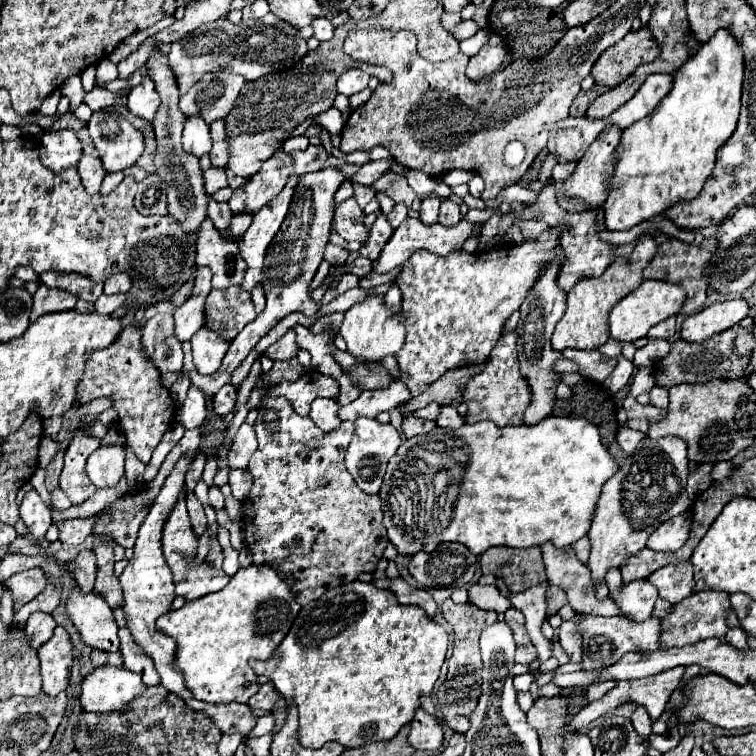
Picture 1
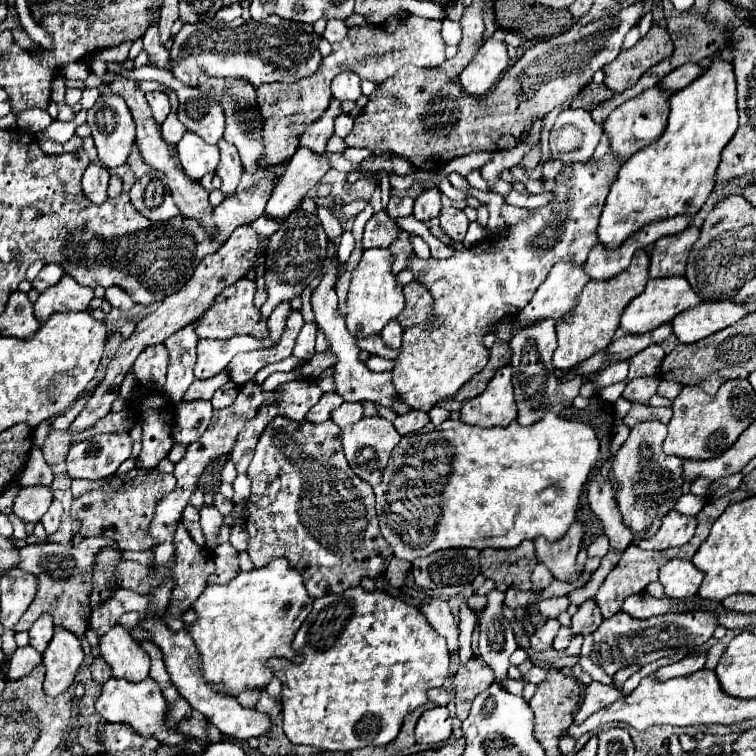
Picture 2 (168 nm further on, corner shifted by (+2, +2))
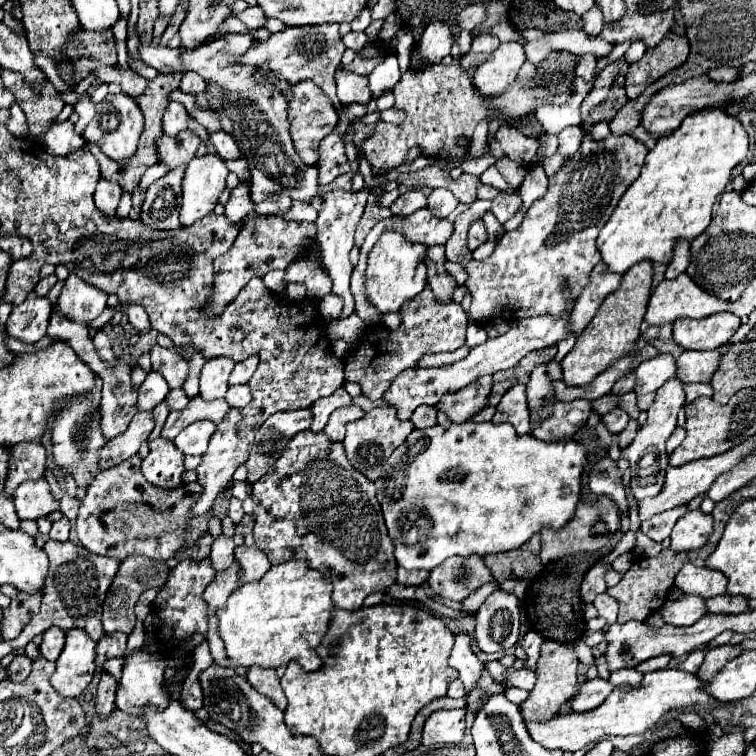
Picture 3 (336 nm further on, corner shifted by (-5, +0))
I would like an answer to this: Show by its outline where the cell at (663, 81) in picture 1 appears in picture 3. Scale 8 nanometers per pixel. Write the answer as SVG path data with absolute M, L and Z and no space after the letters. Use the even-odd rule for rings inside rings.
M719 67L719 69L711 69L707 75L713 81L735 81L741 73L741 67Z

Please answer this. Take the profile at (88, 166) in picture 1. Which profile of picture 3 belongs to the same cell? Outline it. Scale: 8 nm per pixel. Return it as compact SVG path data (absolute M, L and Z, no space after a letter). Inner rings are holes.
M101 179L95 191L95 205L103 215L115 215L115 209L119 205L121 199L121 187L113 181L105 181Z

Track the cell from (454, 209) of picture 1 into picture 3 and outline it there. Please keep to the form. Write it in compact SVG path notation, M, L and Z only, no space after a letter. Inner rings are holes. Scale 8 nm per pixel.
M475 221L473 225L471 225L471 229L469 229L469 249L471 251L475 251L481 243L485 243L487 241L487 231L485 231L485 225L483 225L483 221Z

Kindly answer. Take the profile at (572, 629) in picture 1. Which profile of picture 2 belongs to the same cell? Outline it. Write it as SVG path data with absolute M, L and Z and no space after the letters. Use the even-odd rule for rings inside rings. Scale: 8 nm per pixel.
M588 599L588 601L584 601L584 603L578 607L576 615L572 615L570 631L572 631L572 635L582 635L582 637L586 637L586 635L590 635L600 623L602 623L602 615L600 615L600 611L598 611L598 605L596 605L596 601Z

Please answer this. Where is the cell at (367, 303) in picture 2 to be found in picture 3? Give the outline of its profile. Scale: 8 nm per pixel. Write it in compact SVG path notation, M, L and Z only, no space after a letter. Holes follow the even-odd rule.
M385 231L375 247L369 251L367 263L367 295L381 313L399 311L399 307L419 295L427 285L427 267L425 267L427 245L411 243L401 231Z

